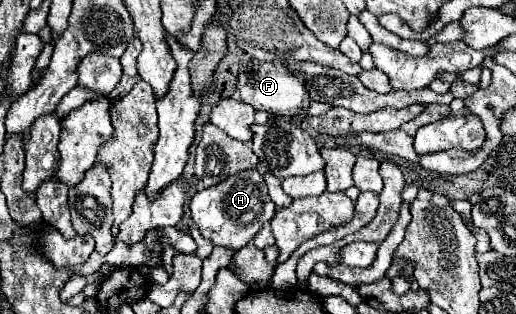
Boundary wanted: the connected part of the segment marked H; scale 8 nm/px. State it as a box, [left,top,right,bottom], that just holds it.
[191,168,275,250]

